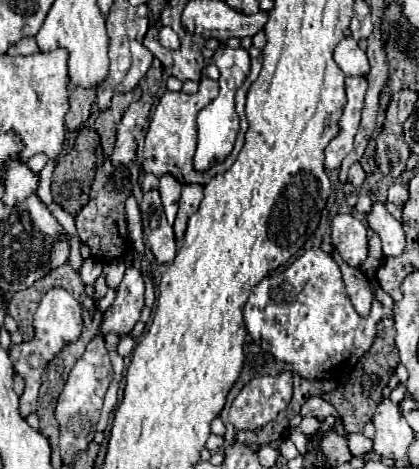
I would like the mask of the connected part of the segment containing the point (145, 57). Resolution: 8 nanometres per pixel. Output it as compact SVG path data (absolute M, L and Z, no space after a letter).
M138 40L130 42L130 52L132 52L132 66L130 66L128 74L124 76L124 80L116 86L116 92L130 92L140 82L140 78L148 72L152 58L154 58L152 52L148 48L144 48L144 44Z

